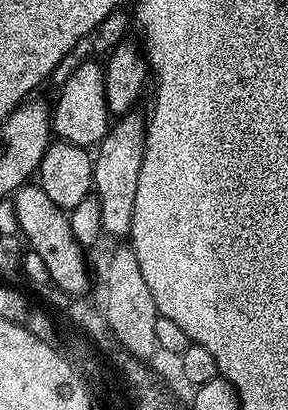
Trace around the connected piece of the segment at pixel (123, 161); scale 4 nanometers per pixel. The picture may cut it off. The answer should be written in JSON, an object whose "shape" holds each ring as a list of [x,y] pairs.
{"shape":[[[132,112],[118,117],[110,125],[104,140],[98,142],[93,154],[93,188],[101,209],[104,233],[124,239],[133,223],[135,192],[139,189],[139,168],[143,168],[147,118],[144,113]]]}

